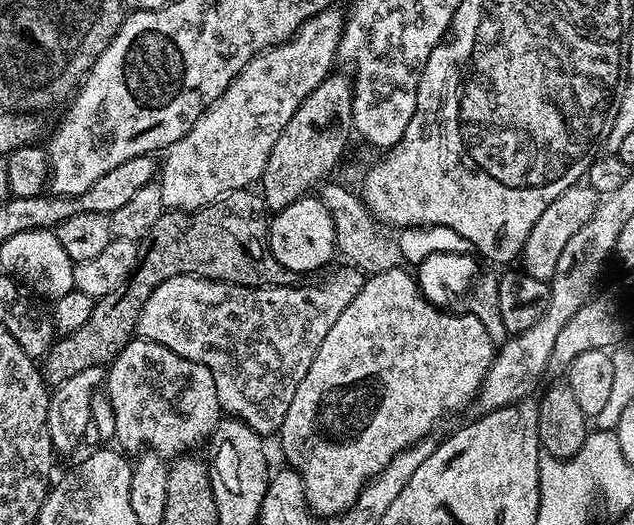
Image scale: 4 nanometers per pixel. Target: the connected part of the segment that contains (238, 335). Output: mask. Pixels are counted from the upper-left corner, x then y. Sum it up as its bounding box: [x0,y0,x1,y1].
[136,263,362,439]

